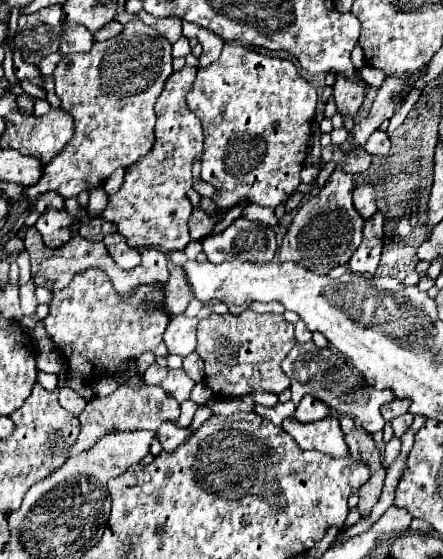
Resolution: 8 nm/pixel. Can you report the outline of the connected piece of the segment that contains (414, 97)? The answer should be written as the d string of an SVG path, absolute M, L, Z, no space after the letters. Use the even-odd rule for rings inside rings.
M412 90L411 94L407 96L407 100L403 102L403 106L394 114L394 116L390 119L390 124L388 126L388 129L386 131L387 134L390 134L393 129L396 129L398 126L400 126L405 118L407 117L407 114L410 112L411 108L414 106L415 102L419 99L419 96L421 95L421 90Z

